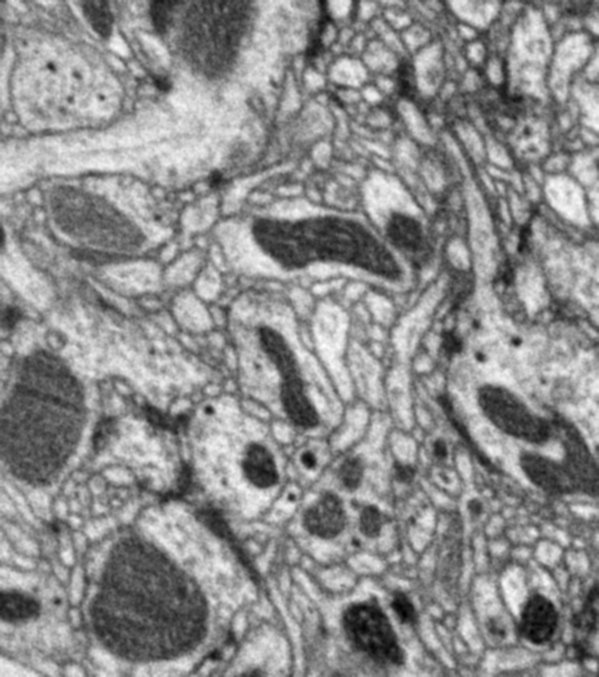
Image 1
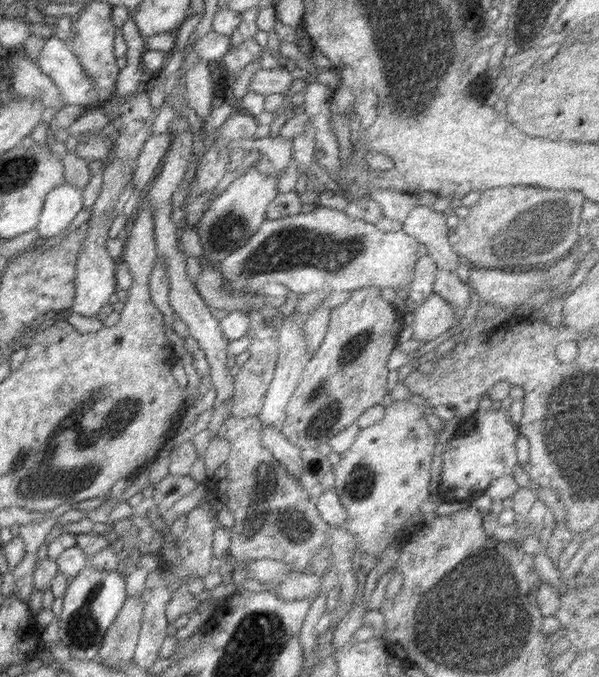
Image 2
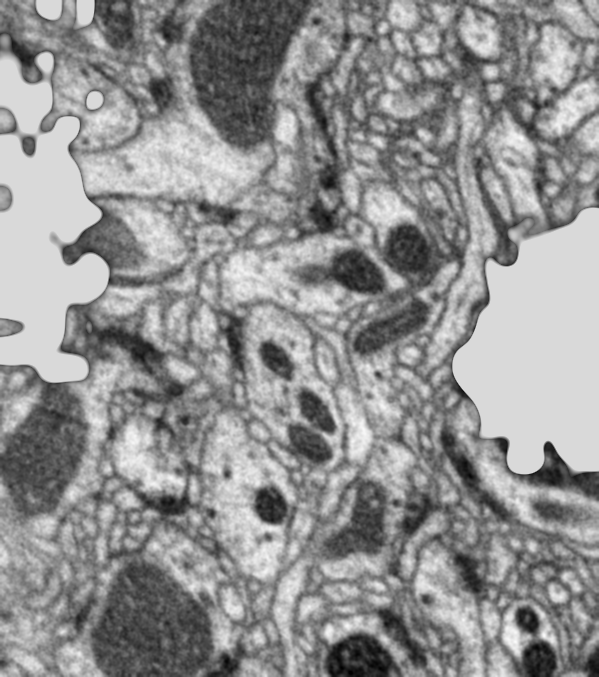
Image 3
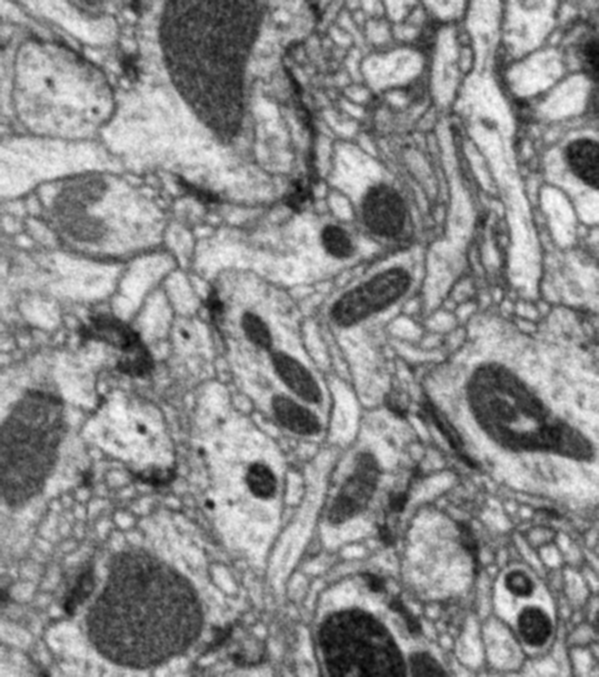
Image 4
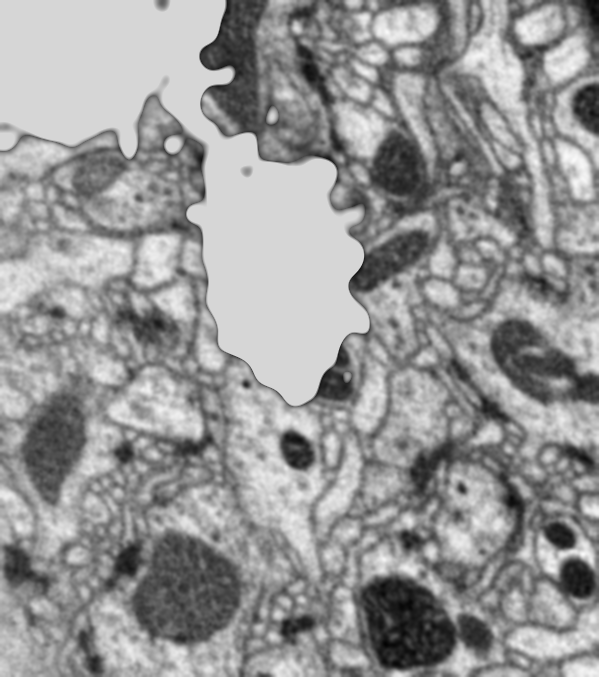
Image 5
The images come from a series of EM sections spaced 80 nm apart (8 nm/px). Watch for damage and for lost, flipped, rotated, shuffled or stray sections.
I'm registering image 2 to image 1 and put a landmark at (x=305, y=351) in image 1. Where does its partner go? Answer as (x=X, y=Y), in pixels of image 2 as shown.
(x=317, y=360)

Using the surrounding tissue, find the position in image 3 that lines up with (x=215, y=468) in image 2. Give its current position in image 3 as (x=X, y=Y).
(x=416, y=493)

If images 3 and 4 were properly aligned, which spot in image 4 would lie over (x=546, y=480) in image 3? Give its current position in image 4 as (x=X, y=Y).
(x=535, y=443)

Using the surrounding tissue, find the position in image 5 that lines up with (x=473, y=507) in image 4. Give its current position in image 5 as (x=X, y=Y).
(x=510, y=461)

